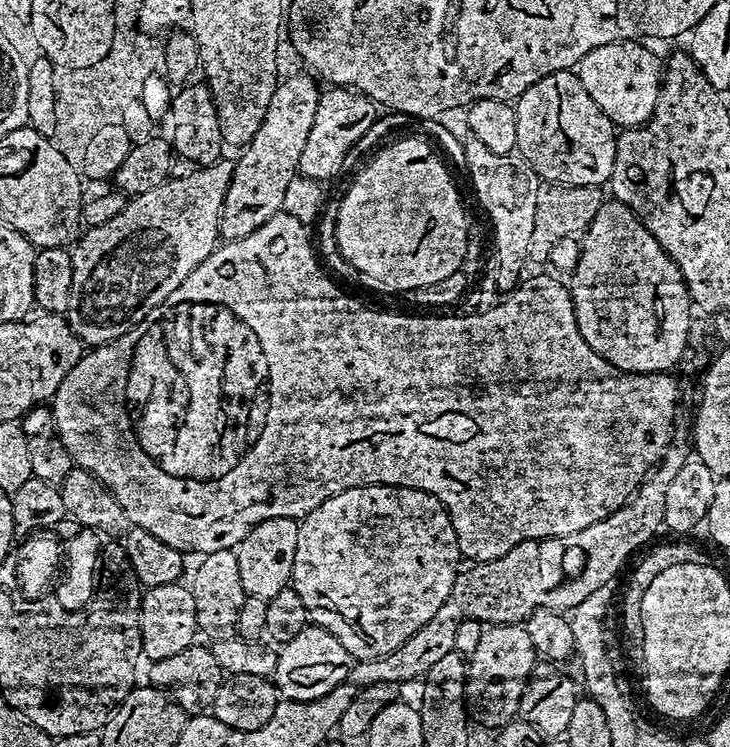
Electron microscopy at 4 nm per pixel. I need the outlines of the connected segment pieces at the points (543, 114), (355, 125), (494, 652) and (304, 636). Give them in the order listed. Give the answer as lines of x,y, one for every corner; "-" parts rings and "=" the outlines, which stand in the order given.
575,71
555,72
527,88
514,101
518,118
519,155
540,176
557,186
604,186
612,179
617,129
607,114
586,94
=
332,86
321,91
318,114
314,114
314,126
310,129
310,138
306,138
306,150
300,159
299,175
321,182
334,179
343,170
348,151
375,126
376,111
376,101
355,88
=
498,624
485,627
478,650
470,657
466,699
480,724
499,730
517,719
520,699
538,663
536,644
531,641
524,624
=
309,623
294,638
279,645
276,652
274,683
283,699
310,702
330,694
334,686
345,683
352,675
354,661
350,650
330,634
330,630

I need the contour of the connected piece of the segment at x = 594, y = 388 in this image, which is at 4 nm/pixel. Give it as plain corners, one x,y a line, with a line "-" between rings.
281,210
274,218
270,218
270,222
260,226
254,234
248,234
246,238
241,240
229,240
221,243
216,251
211,252
189,274
186,282
182,282
182,286
178,286
178,290
174,290
174,294
170,294
170,298
166,298
166,302
162,302
162,306
155,308
141,324
134,326
134,330
122,334
122,338
111,340
109,344
102,344
85,351
74,366
74,370
70,370
70,374
66,374
66,378
62,378
62,386
58,386
56,395
50,401
50,407
56,419
56,435
62,438
66,450
72,455
73,465
94,474
94,478
102,481
114,494
114,498
118,498
118,506
122,506
122,510
126,510
129,525
136,525
142,530
148,530
150,534
154,534
155,538
176,548
183,554
189,554
189,552
203,554
214,550
235,549
236,545
242,542
242,538
246,538
246,534
250,534
250,530
254,530
254,526
258,526
270,518
290,518
291,520
302,518
306,514
310,514
310,510
322,506
322,502
326,502
326,498
334,498
334,494
342,494
342,490
374,486
375,484
389,484
399,488
422,490
426,494
436,496
438,502
442,502
448,509
448,517
452,519
461,557
468,562
493,560
494,558
502,558
502,554
510,554
510,550
514,550
514,546
518,546
522,542
578,534
578,530
586,530
586,526
594,526
594,522
602,522
636,495
636,489
647,480
649,471
660,463
660,459
664,457
666,450
674,442
672,427
676,424
676,403
680,400
680,388
676,385
675,375
666,372
623,372
609,360
599,356
590,346
590,342
586,342
586,338
582,338
582,330
578,330
578,318
574,310
569,285
565,281
563,284
562,281
555,280
555,278
560,279
555,275
552,275
553,277
530,277
531,275
529,275
519,287
507,293
501,304
496,304
493,308
478,313
477,316
444,316
448,314
403,316
400,312
379,312
378,309
367,308
362,301
347,296
327,276
329,273
322,267
317,249
314,247
313,237
311,240
308,237
308,232
310,232
309,225

